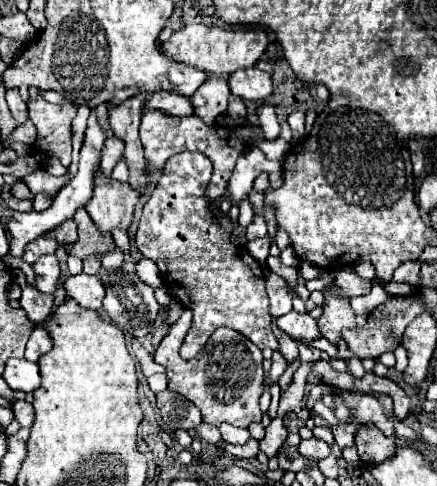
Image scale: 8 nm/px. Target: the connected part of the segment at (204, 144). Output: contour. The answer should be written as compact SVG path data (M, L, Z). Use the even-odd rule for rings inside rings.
M144 110L142 124L140 124L140 138L142 138L142 146L144 146L146 172L162 172L162 168L170 156L186 152L186 150L198 150L204 156L208 156L214 164L212 180L206 188L206 198L216 200L226 190L226 184L228 184L228 178L236 166L236 160L246 148L244 140L238 134L240 134L238 128L206 124L196 114L186 116L186 118L178 118L178 116L162 114L160 110Z

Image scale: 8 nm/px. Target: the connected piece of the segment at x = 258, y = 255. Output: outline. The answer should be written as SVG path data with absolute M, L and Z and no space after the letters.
M266 236L266 238L260 238L260 240L252 240L252 242L248 242L248 252L264 266L266 264L266 258L268 258L268 250L270 250L270 238Z

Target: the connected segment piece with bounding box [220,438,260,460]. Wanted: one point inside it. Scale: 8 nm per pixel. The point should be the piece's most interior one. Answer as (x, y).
(250, 449)

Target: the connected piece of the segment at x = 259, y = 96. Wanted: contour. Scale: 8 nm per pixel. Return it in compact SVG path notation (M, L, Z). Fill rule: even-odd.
M248 68L248 70L236 70L228 78L228 86L234 96L250 102L264 102L272 94L272 78L268 72L262 72L260 68Z

